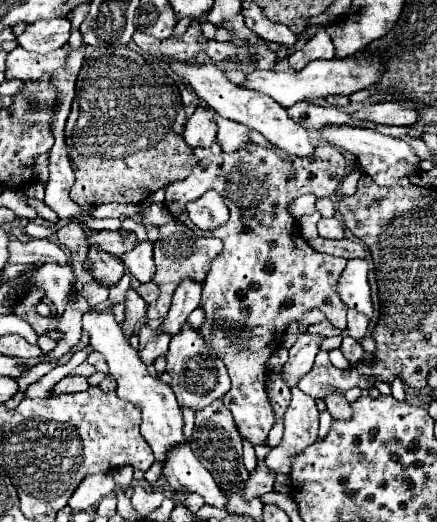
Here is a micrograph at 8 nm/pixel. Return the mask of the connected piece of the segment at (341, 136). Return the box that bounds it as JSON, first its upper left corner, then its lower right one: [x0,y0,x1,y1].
[320,125,420,187]

